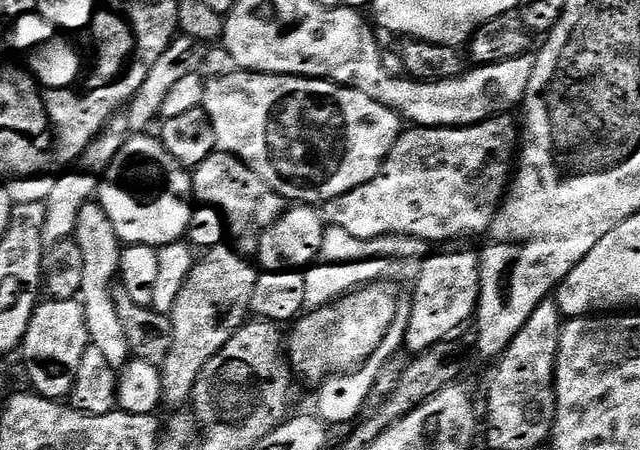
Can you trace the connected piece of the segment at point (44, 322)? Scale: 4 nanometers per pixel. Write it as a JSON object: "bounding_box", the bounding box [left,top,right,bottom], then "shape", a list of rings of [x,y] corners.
{"bounding_box":[19,299,89,401],"shape":[[[46,299],[38,303],[19,349],[19,356],[25,359],[25,372],[33,383],[32,391],[48,400],[64,401],[72,393],[79,362],[83,362],[83,350],[87,350],[89,343],[85,308],[80,299]]]}

